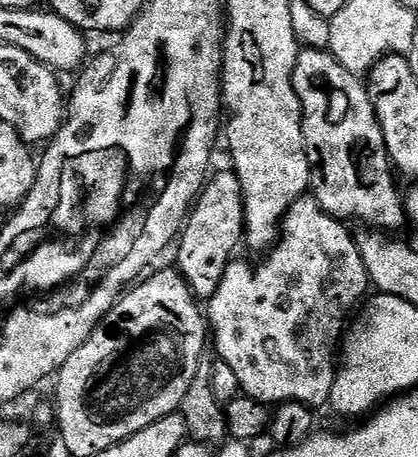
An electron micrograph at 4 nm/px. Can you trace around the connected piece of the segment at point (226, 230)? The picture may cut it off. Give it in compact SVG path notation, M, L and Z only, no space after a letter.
M228 168L221 174L215 174L207 179L200 191L175 247L175 265L200 300L210 299L214 292L218 292L218 284L222 284L222 276L234 260L235 254L232 253L244 242L244 193L238 176Z

